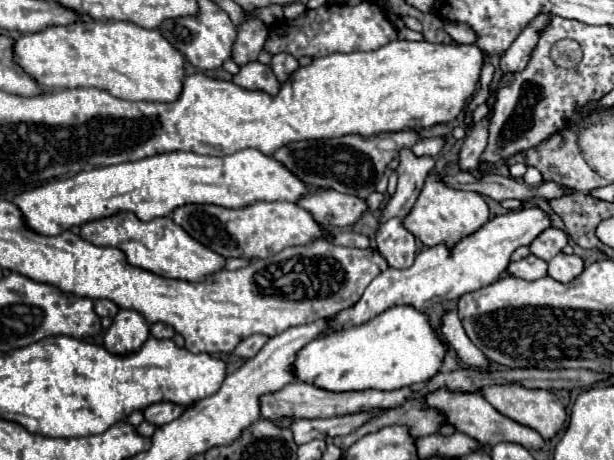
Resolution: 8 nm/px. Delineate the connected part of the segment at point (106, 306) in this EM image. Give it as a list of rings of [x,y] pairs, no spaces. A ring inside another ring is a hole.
[[[95,300],[95,314],[97,316],[109,316],[109,318],[113,318],[115,314],[117,314],[117,306],[111,302],[111,300]]]

